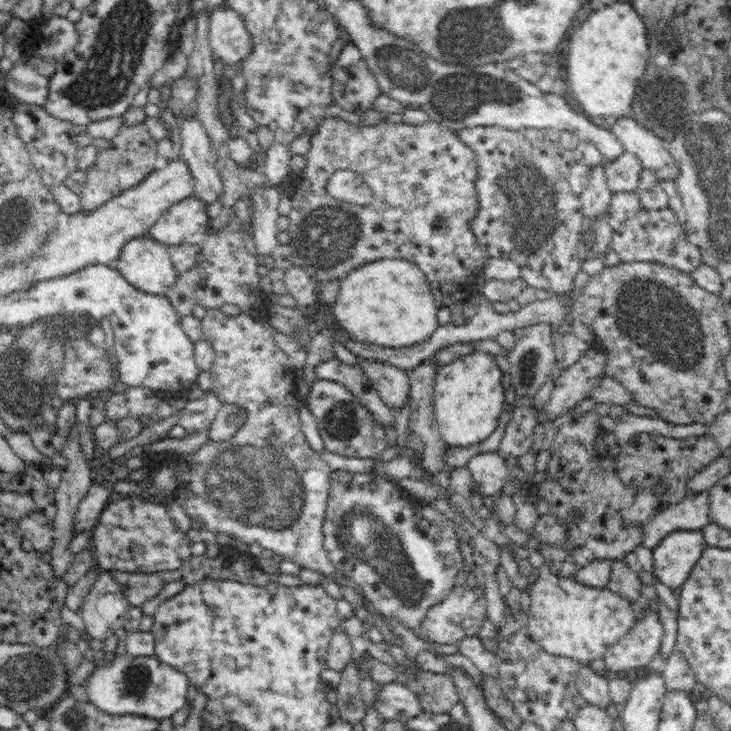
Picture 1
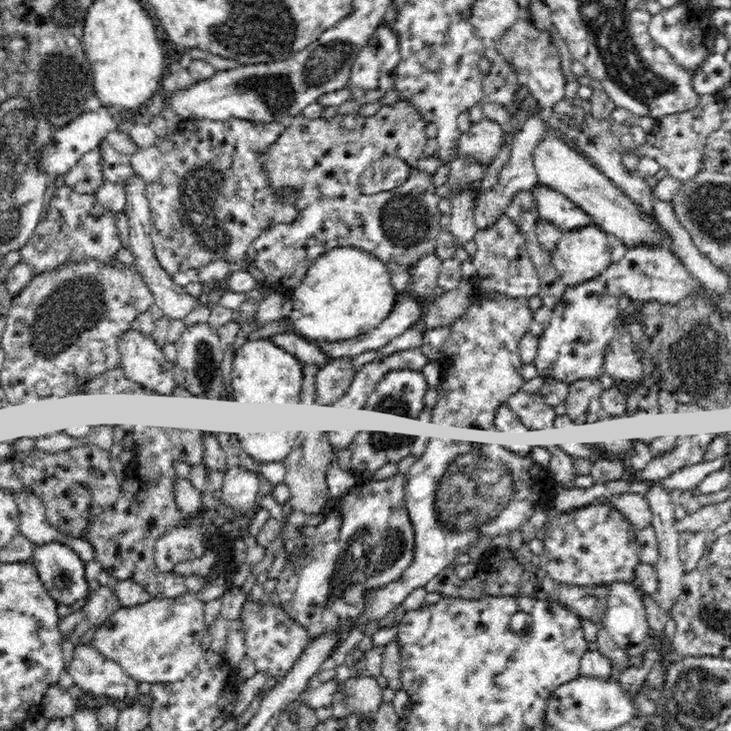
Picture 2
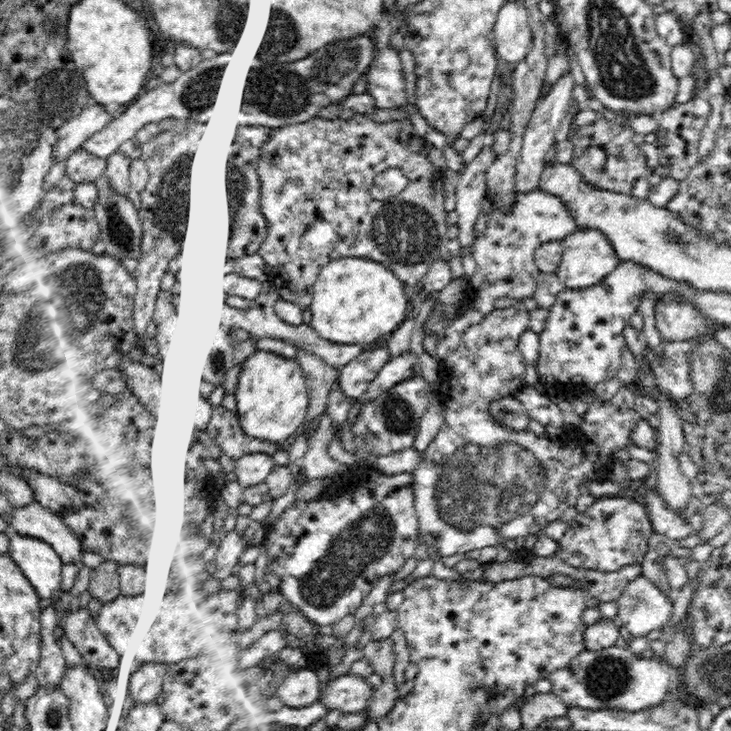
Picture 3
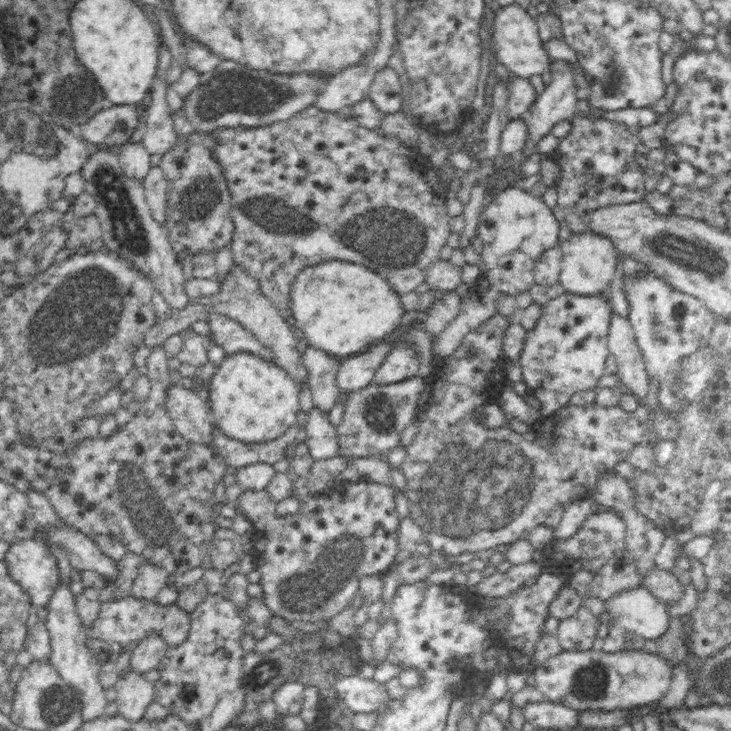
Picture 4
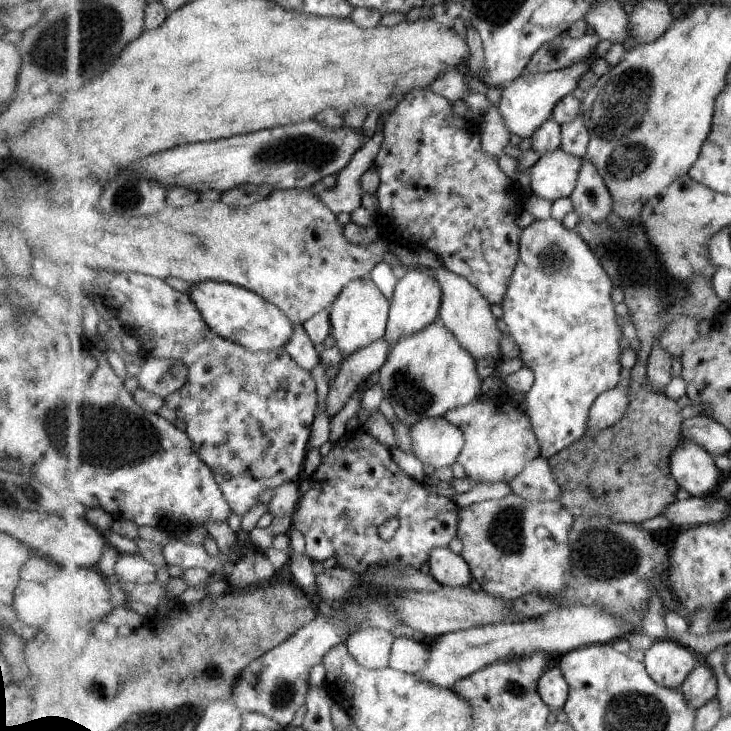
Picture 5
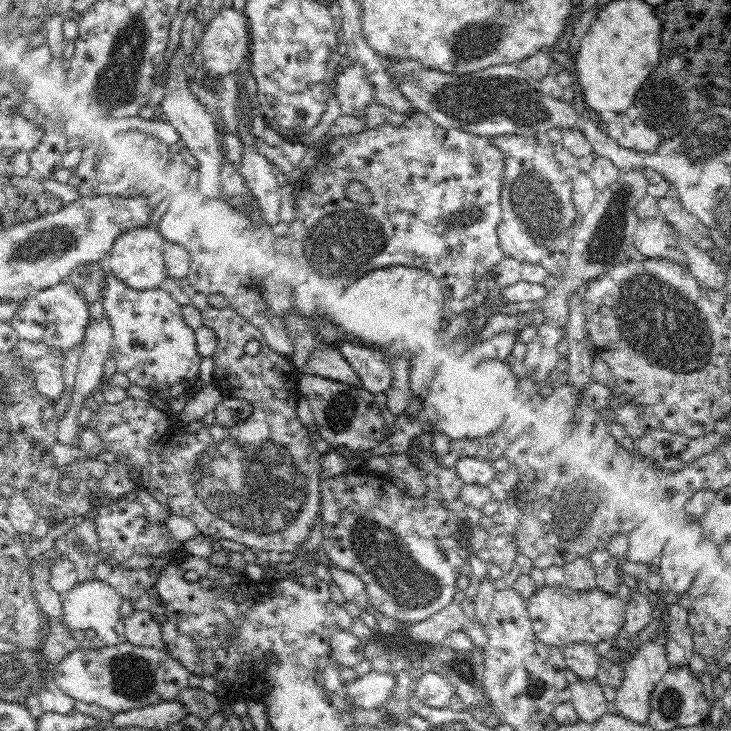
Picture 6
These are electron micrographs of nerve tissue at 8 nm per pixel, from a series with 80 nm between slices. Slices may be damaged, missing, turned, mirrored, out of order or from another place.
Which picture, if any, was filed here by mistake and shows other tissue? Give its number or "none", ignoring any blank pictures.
5

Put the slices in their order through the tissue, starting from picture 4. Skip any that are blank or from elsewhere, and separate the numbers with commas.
4, 6, 3, 1, 2

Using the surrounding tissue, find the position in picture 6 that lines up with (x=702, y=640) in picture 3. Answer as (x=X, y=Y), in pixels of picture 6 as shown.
(x=37, y=638)

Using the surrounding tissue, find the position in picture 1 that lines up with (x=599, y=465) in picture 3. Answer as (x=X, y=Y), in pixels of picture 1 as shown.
(x=146, y=468)

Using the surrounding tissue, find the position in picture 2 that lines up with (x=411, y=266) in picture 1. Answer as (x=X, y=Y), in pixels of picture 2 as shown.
(x=319, y=258)

